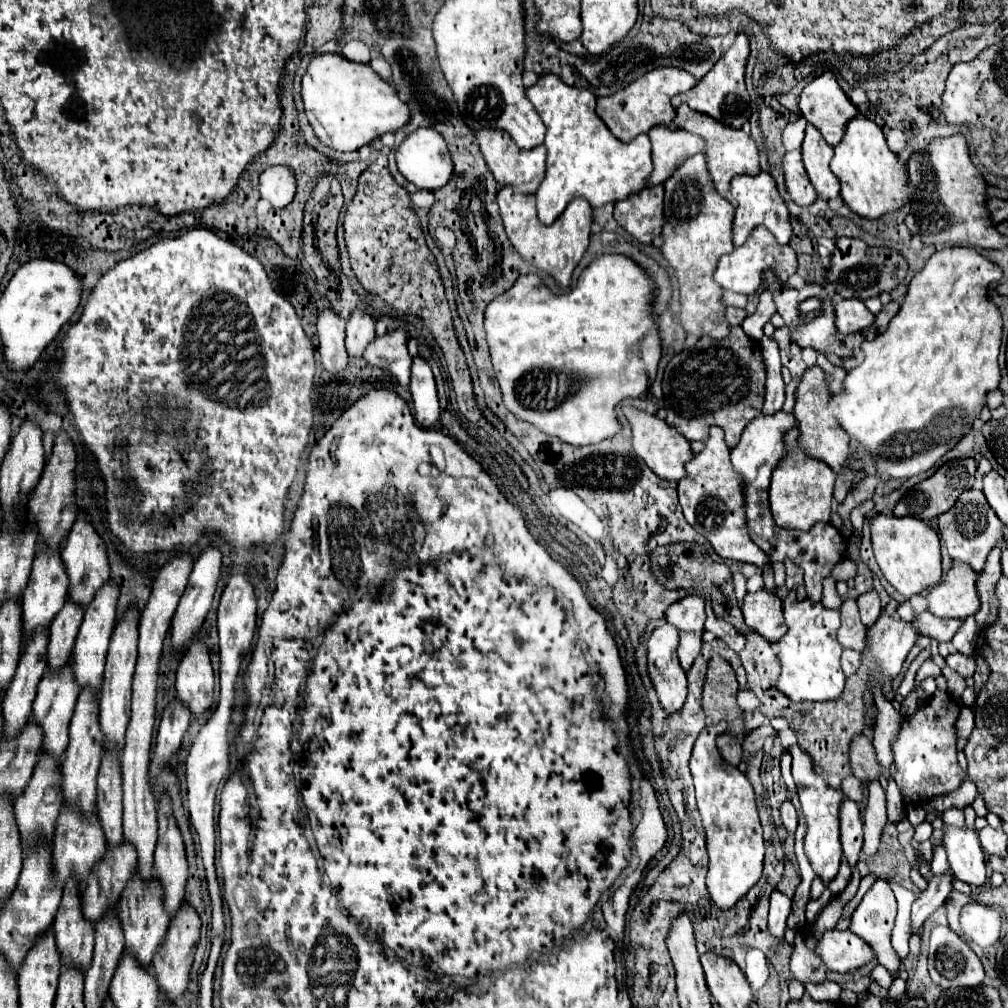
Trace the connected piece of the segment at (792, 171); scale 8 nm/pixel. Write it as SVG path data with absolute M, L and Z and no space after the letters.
M798 150L784 154L784 178L786 178L786 190L798 206L808 206L816 200L816 192L808 180Z

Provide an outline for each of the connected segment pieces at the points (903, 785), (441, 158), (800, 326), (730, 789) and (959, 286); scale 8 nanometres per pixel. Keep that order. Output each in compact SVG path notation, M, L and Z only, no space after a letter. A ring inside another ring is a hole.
M936 690L930 702L916 710L912 716L906 716L898 740L892 744L894 750L894 782L898 784L904 802L922 804L934 796L944 796L960 788L966 774L958 766L956 758L956 730L954 722L960 708L952 702L948 692Z
M416 128L414 132L410 132L402 140L402 144L396 148L396 164L398 164L400 174L408 182L412 182L416 188L424 188L424 190L442 188L452 176L450 152L444 144L444 138L432 128Z
M806 284L802 290L792 290L782 286L780 290L772 292L774 296L774 304L778 314L784 318L786 328L792 334L792 340L800 346L800 348L814 348L820 354L836 354L840 358L850 358L850 350L836 338L836 326L834 326L834 312L832 312L832 302L830 296L826 294L826 290L822 290L822 286L818 284Z
M726 722L706 726L700 732L692 750L690 770L696 786L696 804L706 830L706 848L710 856L706 886L712 902L718 908L728 910L760 880L764 840L750 780L738 768L732 770L732 766L724 762L716 748L716 738L722 732L726 732Z
M944 248L926 262L912 278L900 312L890 320L888 330L874 340L862 342L864 362L848 372L844 390L832 394L828 412L850 436L846 468L880 476L884 480L906 480L932 468L952 450L978 418L988 390L998 388L998 352L1002 338L1000 310L988 300L988 286L1002 278L1002 270L974 248ZM856 440L870 454L856 454Z

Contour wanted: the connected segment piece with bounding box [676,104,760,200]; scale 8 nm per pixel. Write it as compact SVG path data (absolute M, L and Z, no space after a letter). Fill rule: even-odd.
M682 104L678 110L676 110L676 118L678 118L678 126L690 134L696 134L700 136L704 142L706 142L706 148L704 148L704 156L706 156L706 166L708 166L708 172L714 180L714 186L716 186L716 192L722 196L722 198L728 198L730 200L730 180L738 174L758 174L760 172L760 164L758 164L758 152L756 152L756 144L752 142L752 138L748 134L744 134L742 130L734 130L734 128L728 128L724 124L718 124L716 120L712 120L708 114L700 114L700 112L694 112L690 110L686 104Z

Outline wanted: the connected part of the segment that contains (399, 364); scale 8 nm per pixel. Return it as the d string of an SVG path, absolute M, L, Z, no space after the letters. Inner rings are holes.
M398 328L394 332L386 332L384 336L376 336L376 340L366 348L364 360L370 366L390 370L390 374L396 378L396 382L402 388L408 388L412 358L408 356L406 334L402 328Z

